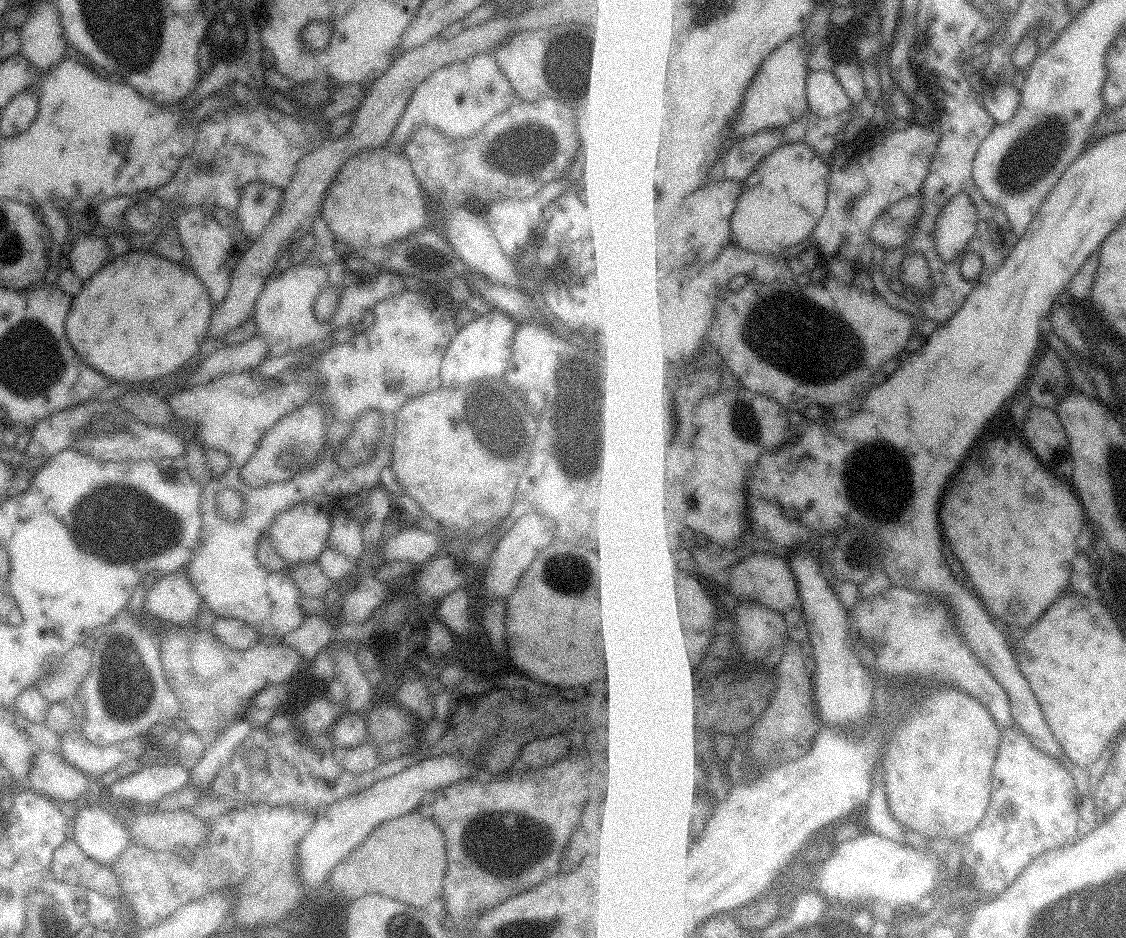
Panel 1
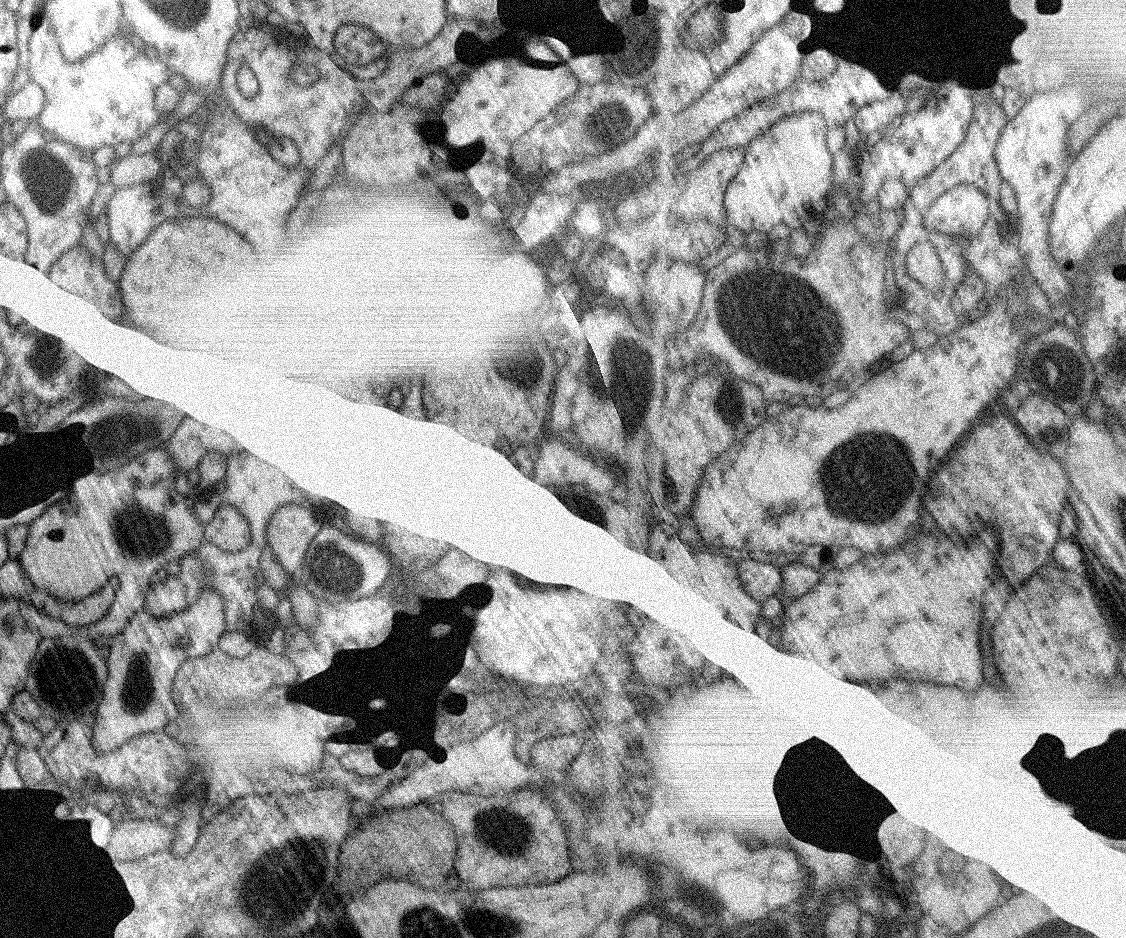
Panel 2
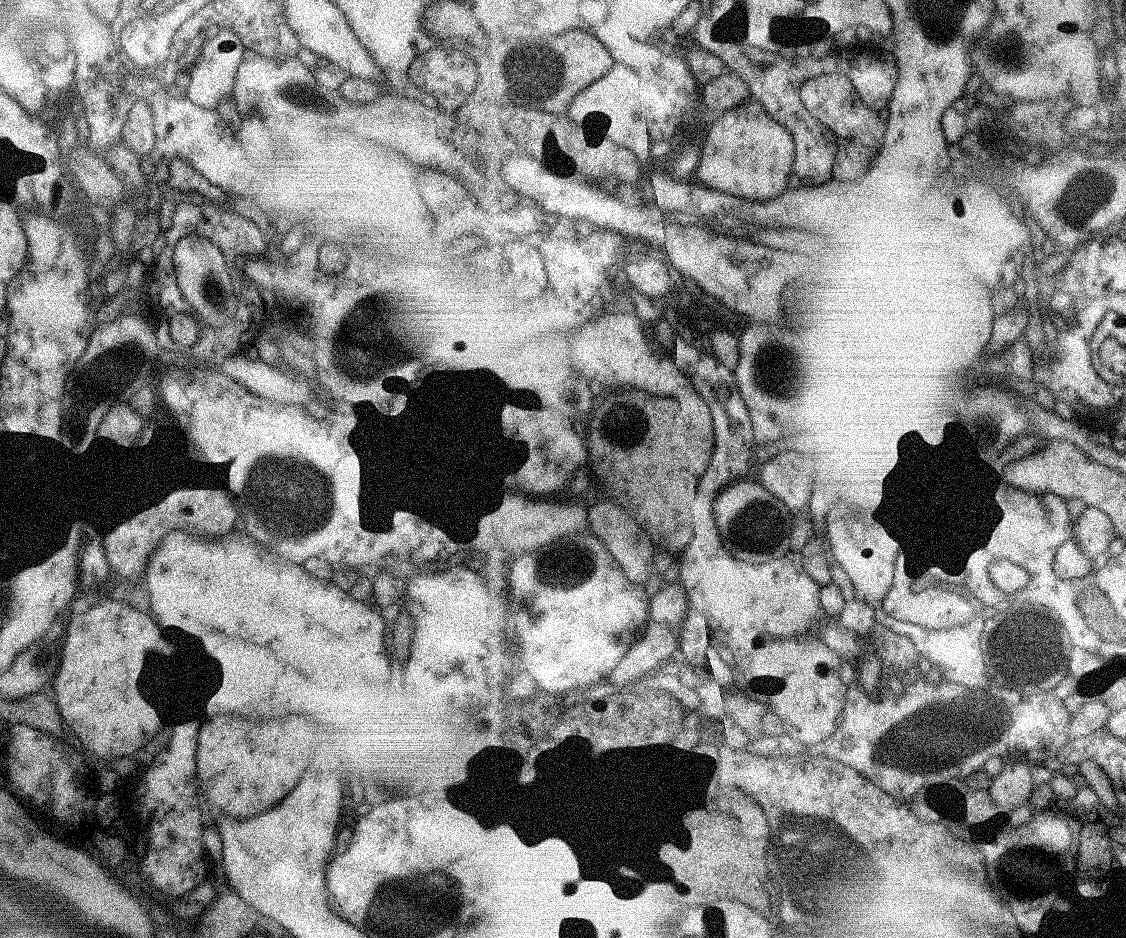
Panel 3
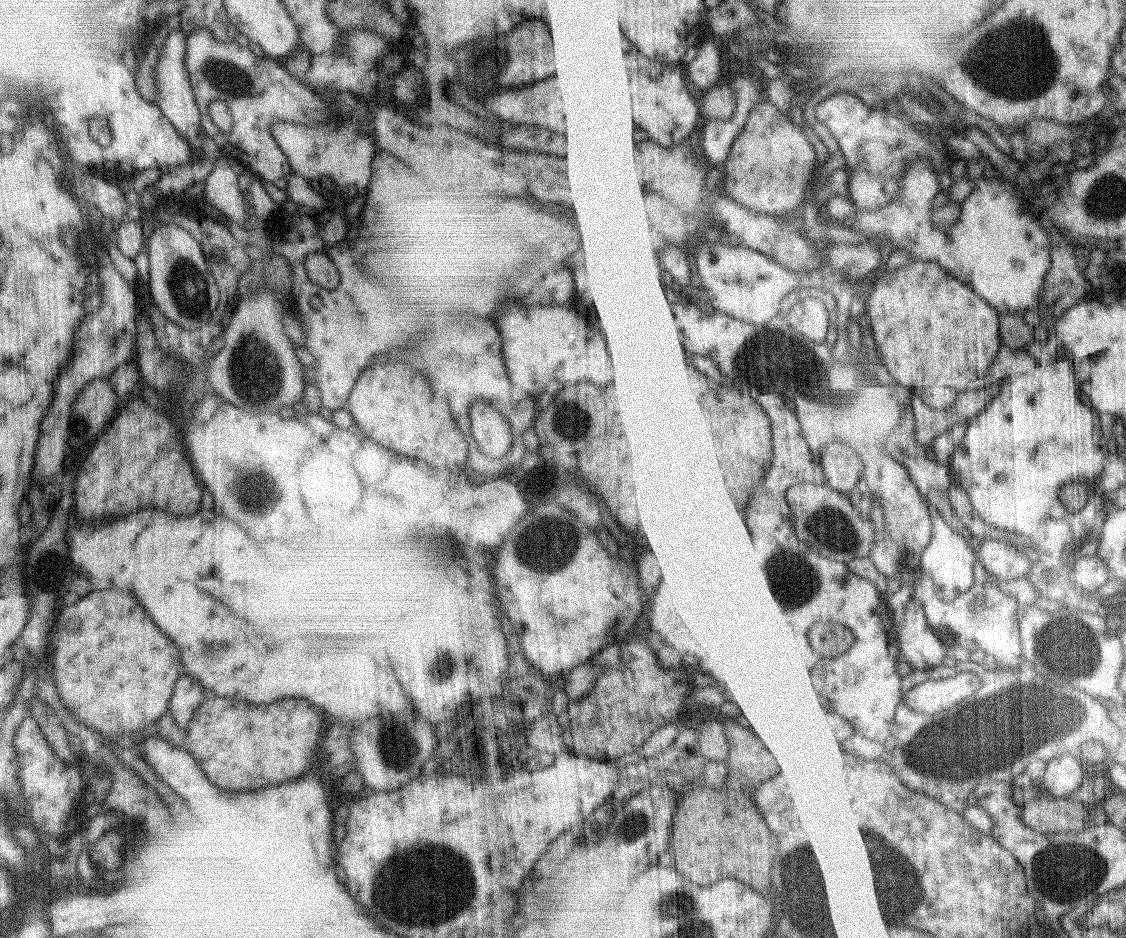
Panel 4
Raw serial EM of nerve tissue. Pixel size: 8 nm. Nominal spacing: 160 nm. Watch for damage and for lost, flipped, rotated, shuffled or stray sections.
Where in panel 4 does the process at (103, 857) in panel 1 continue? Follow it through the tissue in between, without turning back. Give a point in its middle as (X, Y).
(1063, 777)

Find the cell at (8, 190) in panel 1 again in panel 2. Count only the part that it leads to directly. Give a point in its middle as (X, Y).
(109, 98)

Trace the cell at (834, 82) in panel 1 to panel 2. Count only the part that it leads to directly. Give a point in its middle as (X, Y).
(819, 64)

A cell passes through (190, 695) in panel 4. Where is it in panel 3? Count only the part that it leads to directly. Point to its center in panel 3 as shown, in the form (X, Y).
(160, 801)

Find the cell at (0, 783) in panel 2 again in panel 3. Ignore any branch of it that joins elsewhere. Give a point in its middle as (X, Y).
(1098, 778)

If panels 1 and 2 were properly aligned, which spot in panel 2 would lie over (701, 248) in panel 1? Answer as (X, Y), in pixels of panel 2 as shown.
(700, 237)

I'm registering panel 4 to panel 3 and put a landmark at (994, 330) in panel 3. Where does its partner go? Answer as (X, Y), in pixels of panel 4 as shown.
(1007, 343)

